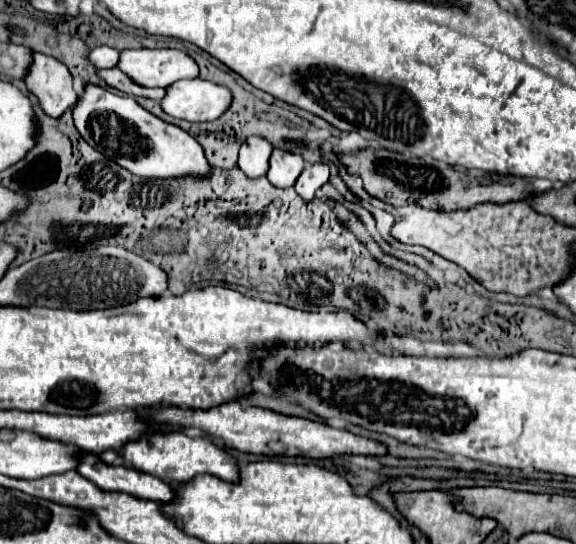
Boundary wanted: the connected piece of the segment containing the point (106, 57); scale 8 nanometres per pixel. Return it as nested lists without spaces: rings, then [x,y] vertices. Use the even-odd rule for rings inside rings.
[[[97,46],[91,50],[89,58],[97,68],[115,68],[119,60],[119,52],[109,46]]]

